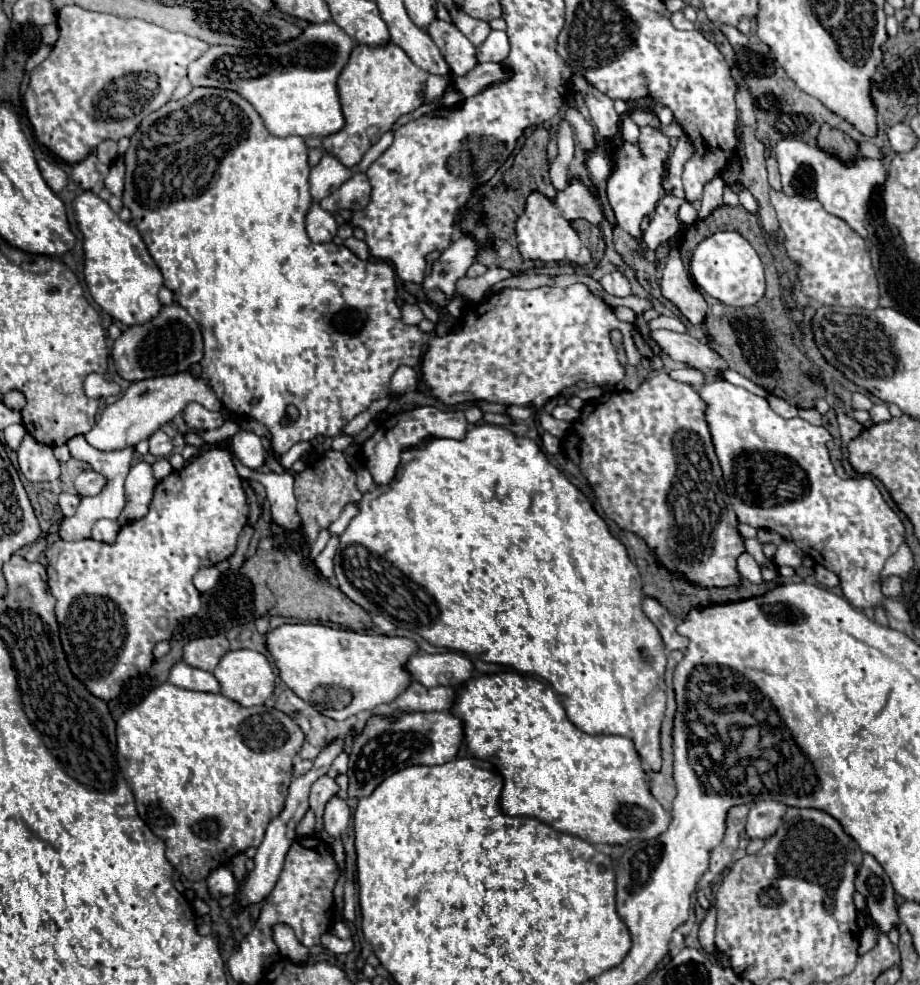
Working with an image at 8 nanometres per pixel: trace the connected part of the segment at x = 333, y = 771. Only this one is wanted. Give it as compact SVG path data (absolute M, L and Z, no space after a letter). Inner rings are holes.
M342 751L336 759L334 759L334 763L332 763L332 767L330 767L330 771L328 771L328 775L334 779L336 775L340 775L340 773L346 773L346 769L348 769L348 755Z

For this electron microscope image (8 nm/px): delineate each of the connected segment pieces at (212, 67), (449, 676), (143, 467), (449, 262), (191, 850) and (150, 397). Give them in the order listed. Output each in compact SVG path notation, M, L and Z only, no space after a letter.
M334 23L308 25L300 37L286 45L238 49L214 45L188 67L192 87L216 87L240 93L262 117L276 137L326 137L344 127L336 79L344 69L354 41Z
M454 651L436 655L414 653L404 669L412 675L414 681L422 683L424 687L456 687L462 681L468 681L474 673L472 663Z
M140 461L130 469L130 473L126 477L126 485L124 485L126 505L120 513L120 517L116 519L116 523L120 527L130 525L148 513L148 505L152 501L156 483L158 481L152 475L152 467L146 461Z
M460 237L432 263L430 275L424 279L424 289L440 289L446 295L454 295L456 281L466 275L466 269L474 263L478 245L470 237Z
M162 683L156 687L140 705L134 709L128 709L116 725L117 756L120 772L126 783L130 785L134 797L136 797L136 809L142 821L166 843L166 857L174 865L176 871L180 871L186 879L190 881L204 881L210 871L216 867L226 865L234 855L246 851L248 847L258 847L264 839L268 823L280 815L284 809L284 801L288 795L288 785L292 781L292 759L300 751L304 743L304 733L302 729L282 711L272 709L272 707L242 707L236 701L230 701L228 697L220 693L198 693L198 691L188 691L180 689L172 683Z
M188 371L178 373L174 377L154 377L146 381L136 381L124 391L120 401L104 409L94 429L84 437L92 447L100 451L114 451L114 449L124 449L126 445L136 445L138 441L148 439L164 423L172 421L178 413L182 413L188 403L200 401L200 393L202 393L202 405L208 411L222 409L222 403L218 401L218 397L214 397L214 391L210 389L210 385L206 385L202 377L192 377Z

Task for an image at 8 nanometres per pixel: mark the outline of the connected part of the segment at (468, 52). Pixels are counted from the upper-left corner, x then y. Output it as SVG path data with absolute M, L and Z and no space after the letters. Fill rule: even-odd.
M434 19L426 31L432 41L440 47L442 57L446 59L456 77L464 77L478 65L474 45L456 29L454 23Z

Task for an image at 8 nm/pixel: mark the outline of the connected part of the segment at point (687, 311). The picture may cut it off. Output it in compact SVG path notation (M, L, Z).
M670 249L668 253L660 287L662 287L662 295L670 299L692 325L704 323L708 305L702 293L696 289L690 273L686 271L678 249Z

